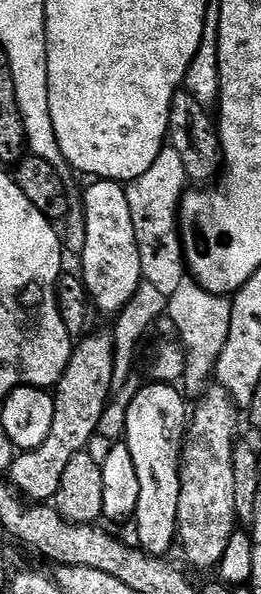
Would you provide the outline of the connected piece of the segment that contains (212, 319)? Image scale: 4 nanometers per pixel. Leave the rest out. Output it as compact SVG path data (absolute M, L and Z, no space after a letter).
M184 280L181 288L177 288L177 292L173 292L173 296L167 300L166 317L171 317L171 322L179 333L178 341L185 351L185 373L181 382L182 385L187 385L188 395L202 395L212 381L215 364L229 340L231 303L230 297L208 294L191 280Z

